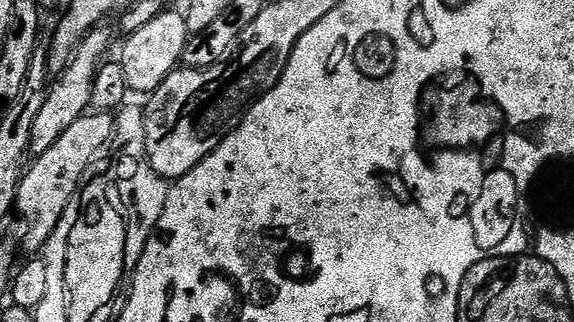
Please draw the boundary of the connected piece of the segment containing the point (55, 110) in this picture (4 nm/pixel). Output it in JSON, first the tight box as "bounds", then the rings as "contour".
{"bounds":[29,27,112,158],"contour":[[[103,27],[93,28],[88,37],[76,47],[76,55],[67,64],[63,72],[55,77],[54,83],[49,87],[46,102],[42,102],[42,110],[38,112],[38,118],[34,118],[34,130],[30,130],[29,157],[35,158],[46,154],[66,129],[74,126],[80,116],[85,115],[92,108],[92,91],[96,75],[100,65],[105,63],[108,47],[112,44],[112,36],[104,32]]]}

